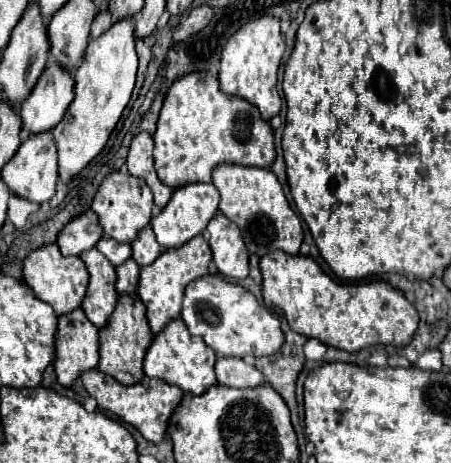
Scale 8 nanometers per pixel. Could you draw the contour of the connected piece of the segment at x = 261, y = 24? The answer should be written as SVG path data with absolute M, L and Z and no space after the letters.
M260 17L254 19L246 25L242 25L226 43L222 51L222 61L220 61L220 89L228 95L240 95L242 99L250 101L252 105L258 107L260 115L270 121L274 115L280 113L282 99L276 89L278 81L278 69L282 63L286 51L284 37L280 33L280 21L272 17Z

